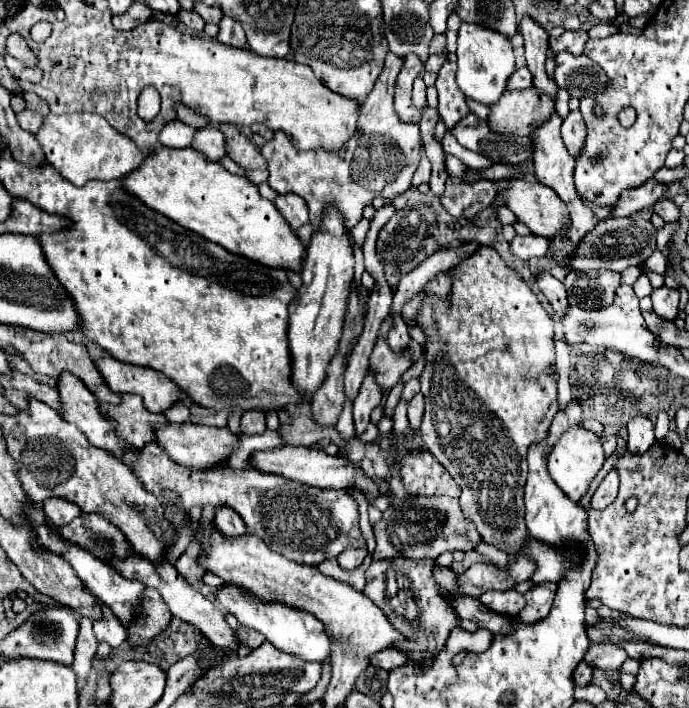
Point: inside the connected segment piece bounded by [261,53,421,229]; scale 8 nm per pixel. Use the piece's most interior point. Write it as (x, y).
(380, 160)

